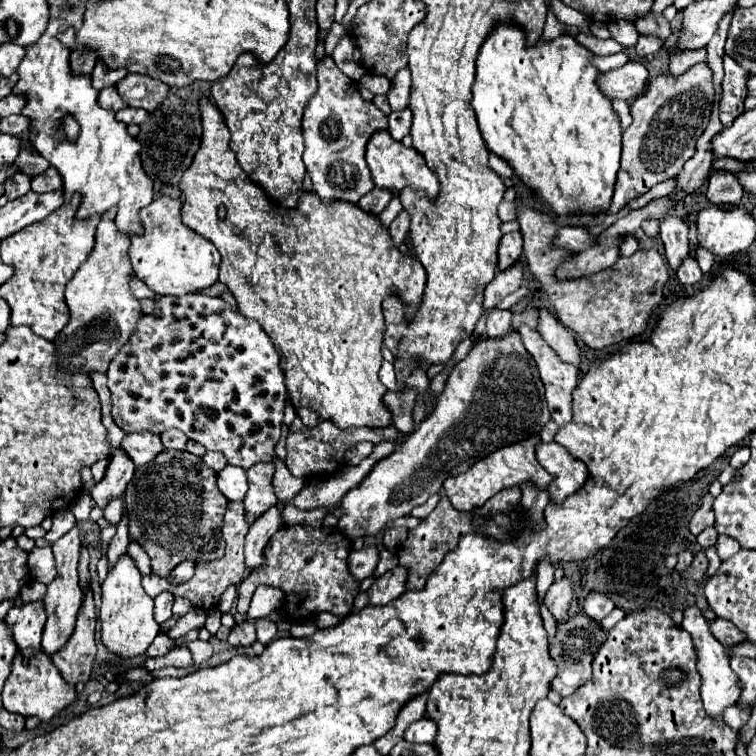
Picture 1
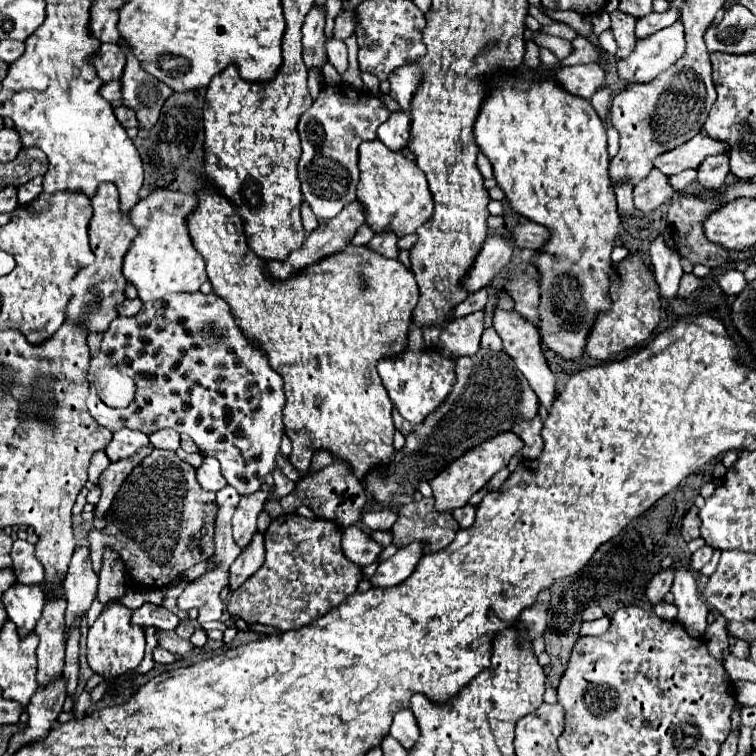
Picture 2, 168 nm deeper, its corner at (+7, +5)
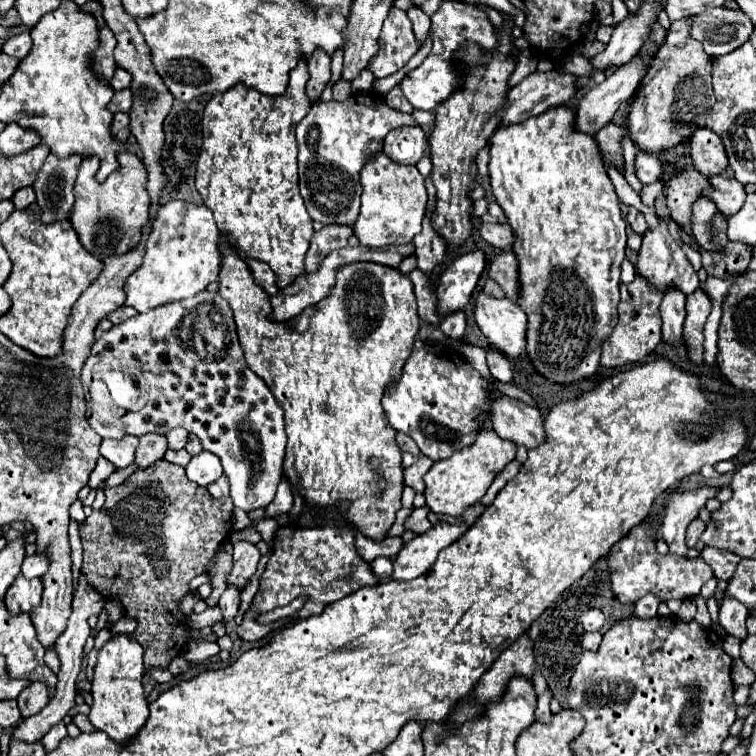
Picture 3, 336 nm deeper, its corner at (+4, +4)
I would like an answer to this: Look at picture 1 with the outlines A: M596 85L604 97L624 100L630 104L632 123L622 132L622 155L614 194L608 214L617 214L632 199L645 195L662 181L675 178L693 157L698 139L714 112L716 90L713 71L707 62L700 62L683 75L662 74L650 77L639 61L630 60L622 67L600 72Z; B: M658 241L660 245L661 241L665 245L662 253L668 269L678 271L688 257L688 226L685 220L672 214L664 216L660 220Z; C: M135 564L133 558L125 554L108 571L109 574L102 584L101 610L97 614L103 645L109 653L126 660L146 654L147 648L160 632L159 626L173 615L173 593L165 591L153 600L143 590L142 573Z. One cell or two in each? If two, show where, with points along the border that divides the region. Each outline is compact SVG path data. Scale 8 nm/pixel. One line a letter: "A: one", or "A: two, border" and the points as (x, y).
A: two, border (650, 77), (646, 82), (646, 89), (629, 103)
B: one
C: two, border (154, 600), (152, 618), (159, 625)

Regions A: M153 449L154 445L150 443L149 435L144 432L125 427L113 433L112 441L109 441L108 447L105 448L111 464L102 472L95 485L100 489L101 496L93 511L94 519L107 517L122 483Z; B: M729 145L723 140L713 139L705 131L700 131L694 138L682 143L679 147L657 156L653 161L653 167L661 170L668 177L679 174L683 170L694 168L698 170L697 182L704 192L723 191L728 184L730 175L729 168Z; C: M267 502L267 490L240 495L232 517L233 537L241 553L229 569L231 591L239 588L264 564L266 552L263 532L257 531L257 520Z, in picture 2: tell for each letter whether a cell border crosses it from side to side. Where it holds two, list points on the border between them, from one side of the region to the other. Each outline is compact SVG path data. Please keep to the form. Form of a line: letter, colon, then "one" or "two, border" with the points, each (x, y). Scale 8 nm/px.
A: two, border (150, 443), (127, 459), (111, 462)
B: two, border (726, 153), (721, 152), (718, 155), (708, 155), (699, 164), (697, 169)
C: two, border (257, 531), (247, 546), (241, 549)

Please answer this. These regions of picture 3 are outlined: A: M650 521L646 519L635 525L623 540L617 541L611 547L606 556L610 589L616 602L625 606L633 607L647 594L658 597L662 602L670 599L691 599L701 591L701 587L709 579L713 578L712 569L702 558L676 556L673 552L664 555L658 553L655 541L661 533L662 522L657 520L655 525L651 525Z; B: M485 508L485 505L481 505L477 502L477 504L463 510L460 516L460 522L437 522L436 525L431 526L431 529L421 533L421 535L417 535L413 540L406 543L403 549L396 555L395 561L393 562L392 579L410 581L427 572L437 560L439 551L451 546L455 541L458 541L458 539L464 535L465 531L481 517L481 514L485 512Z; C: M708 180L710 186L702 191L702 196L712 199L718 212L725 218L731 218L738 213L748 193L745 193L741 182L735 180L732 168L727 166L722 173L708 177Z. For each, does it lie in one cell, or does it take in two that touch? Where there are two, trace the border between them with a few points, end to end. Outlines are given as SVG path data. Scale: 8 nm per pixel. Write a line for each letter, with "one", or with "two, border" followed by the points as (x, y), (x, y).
A: one
B: one
C: one

